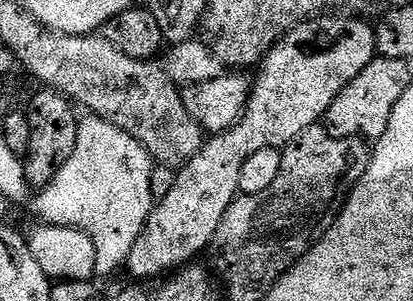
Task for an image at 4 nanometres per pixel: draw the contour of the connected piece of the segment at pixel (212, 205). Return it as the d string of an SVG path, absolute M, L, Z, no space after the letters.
M321 16L300 22L290 34L286 34L276 46L270 48L256 71L257 78L255 77L252 83L245 111L238 122L230 130L212 135L202 145L199 153L176 171L171 192L156 199L139 240L135 240L135 248L131 248L127 270L134 274L134 279L161 280L196 263L197 254L203 253L204 250L206 253L212 247L213 237L219 229L224 213L239 197L239 175L243 172L243 164L247 164L247 160L251 160L255 152L281 150L305 133L307 128L318 125L328 115L340 93L367 68L377 54L377 35L374 27L368 26L365 23L368 21L365 20L340 22L337 18L340 17Z

